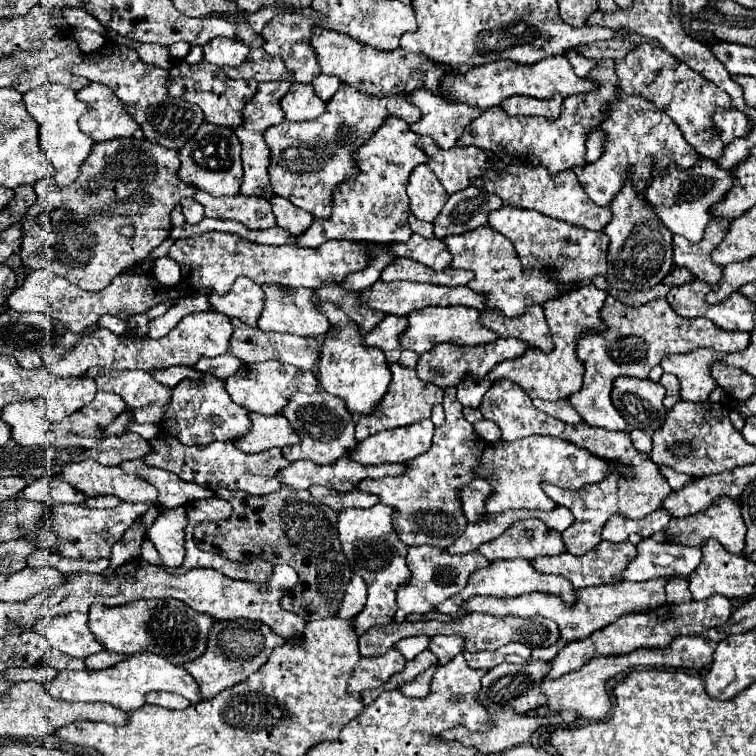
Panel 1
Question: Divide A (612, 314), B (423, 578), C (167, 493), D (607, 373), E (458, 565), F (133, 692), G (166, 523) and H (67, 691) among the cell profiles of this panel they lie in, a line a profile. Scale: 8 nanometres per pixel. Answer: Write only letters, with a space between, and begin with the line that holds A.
A D
B E
C
F H
G

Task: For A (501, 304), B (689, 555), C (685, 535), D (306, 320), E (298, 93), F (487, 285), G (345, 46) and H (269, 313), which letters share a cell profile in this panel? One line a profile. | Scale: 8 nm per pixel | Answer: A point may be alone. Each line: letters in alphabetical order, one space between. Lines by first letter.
A F
B
C
D H
E
G

